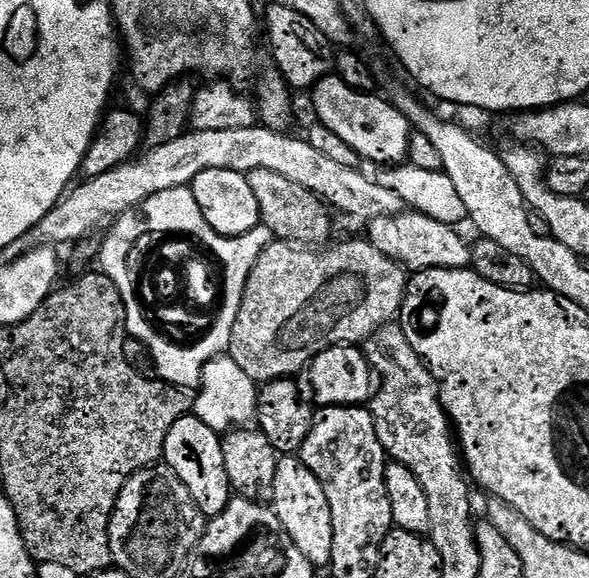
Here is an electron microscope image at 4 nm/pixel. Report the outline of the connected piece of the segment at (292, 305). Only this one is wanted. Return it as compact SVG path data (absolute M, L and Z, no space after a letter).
M283 240L269 241L258 260L252 265L252 270L244 282L244 298L238 308L238 316L234 320L234 328L230 336L230 344L227 353L250 376L252 381L257 384L265 382L275 382L278 378L297 377L296 373L307 371L308 366L322 352L329 350L331 346L343 346L345 344L360 344L370 337L374 331L381 330L384 326L389 325L399 315L400 306L404 303L404 294L408 290L409 275L405 267L398 262L393 262L391 258L386 257L378 248L374 248L371 241L364 242L340 242L337 246L329 245L327 248L301 248L299 245L285 242Z

